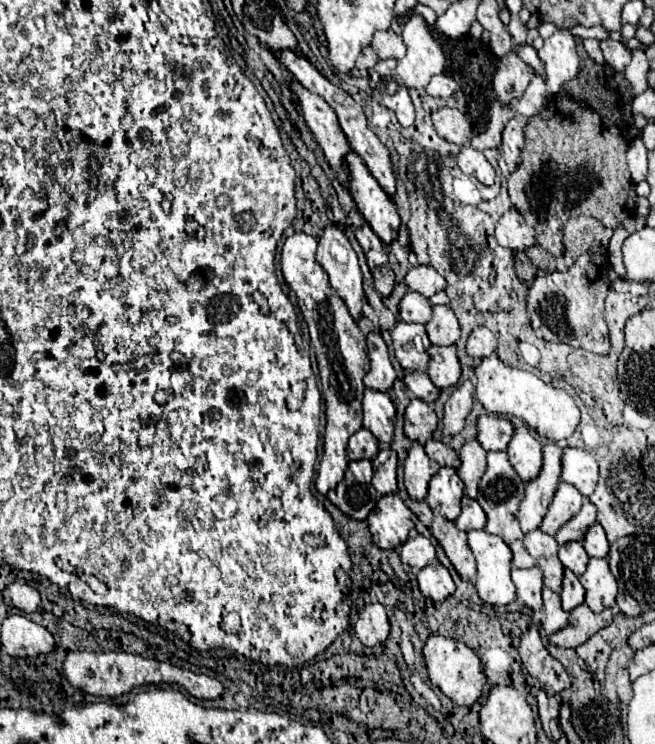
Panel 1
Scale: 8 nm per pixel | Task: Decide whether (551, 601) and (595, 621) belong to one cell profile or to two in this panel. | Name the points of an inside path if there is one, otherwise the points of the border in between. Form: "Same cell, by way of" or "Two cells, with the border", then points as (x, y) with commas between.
Two cells, with the border (550, 635), (555, 634), (566, 626), (569, 613)

